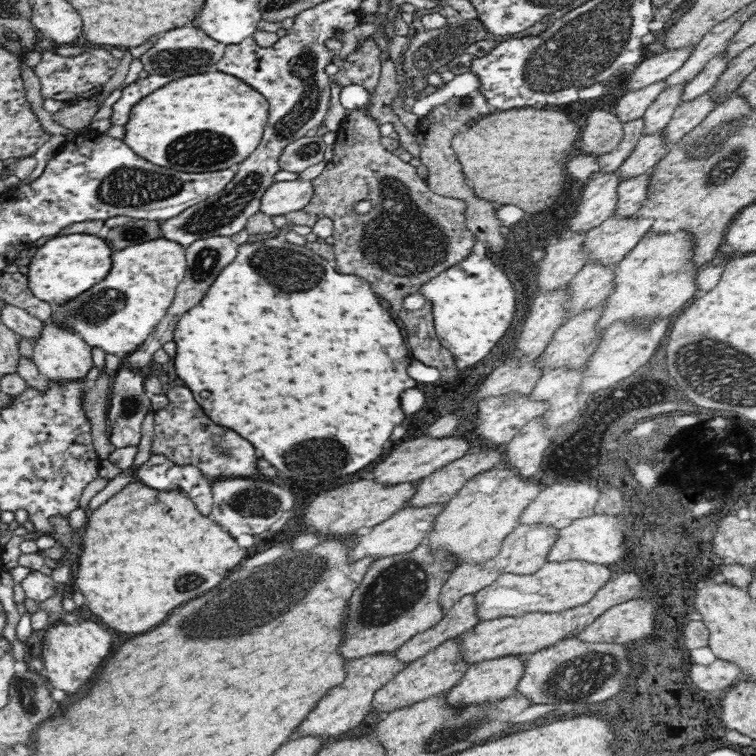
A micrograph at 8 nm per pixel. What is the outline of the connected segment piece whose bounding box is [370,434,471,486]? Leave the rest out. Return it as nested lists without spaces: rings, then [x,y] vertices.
[[[457,434],[454,437],[434,438],[432,440],[422,436],[422,438],[416,438],[416,440],[404,442],[396,450],[392,450],[392,454],[388,454],[380,464],[376,464],[370,470],[370,476],[372,476],[373,481],[384,486],[417,482],[424,476],[453,463],[471,451],[468,441],[469,439],[466,436]]]

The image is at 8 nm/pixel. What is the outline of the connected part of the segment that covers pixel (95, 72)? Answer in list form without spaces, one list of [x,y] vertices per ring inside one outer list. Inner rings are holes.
[[[101,46],[84,47],[84,52],[74,56],[62,56],[52,49],[41,53],[40,62],[34,67],[34,72],[40,79],[40,93],[44,99],[70,100],[95,98],[102,86],[112,78],[119,60],[107,49]]]

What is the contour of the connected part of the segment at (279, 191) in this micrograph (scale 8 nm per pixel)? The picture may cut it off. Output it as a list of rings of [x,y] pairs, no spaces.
[[[306,180],[275,182],[260,198],[260,211],[270,216],[302,210],[312,196],[312,183]]]

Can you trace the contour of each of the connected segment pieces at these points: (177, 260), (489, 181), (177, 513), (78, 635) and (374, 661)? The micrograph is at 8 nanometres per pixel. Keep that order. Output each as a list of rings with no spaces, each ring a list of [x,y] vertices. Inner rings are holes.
[[[165,237],[148,240],[112,254],[112,266],[106,280],[70,300],[54,306],[50,319],[66,328],[73,328],[94,348],[124,359],[150,336],[158,322],[166,316],[176,286],[184,278],[187,266],[185,247]]]
[[[525,107],[510,112],[498,110],[474,118],[470,124],[451,139],[451,147],[465,179],[480,198],[496,204],[514,204],[526,214],[540,212],[556,202],[566,182],[566,156],[574,150],[580,132],[568,116]]]
[[[130,481],[87,517],[82,534],[82,550],[74,582],[85,597],[85,604],[100,622],[124,634],[142,634],[160,624],[170,610],[214,588],[236,568],[250,552],[241,548],[234,536],[217,522],[202,514],[194,501],[181,488],[156,490],[139,481]],[[200,574],[206,582],[194,590],[194,582],[176,582]]]
[[[80,619],[77,624],[56,622],[45,628],[43,635],[42,661],[44,678],[56,688],[72,694],[78,692],[86,682],[88,676],[96,674],[102,662],[112,652],[112,634],[108,628],[90,620]]]
[[[391,653],[365,656],[364,658],[345,661],[344,663],[345,672],[347,673],[344,682],[338,684],[338,686],[334,686],[330,692],[326,692],[326,696],[320,698],[320,702],[302,720],[302,724],[298,728],[294,728],[294,732],[292,732],[289,740],[307,736],[322,737],[324,740],[330,738],[332,740],[340,734],[356,728],[364,720],[364,717],[372,711],[370,702],[374,698],[374,692],[382,684],[390,682],[406,666]]]

